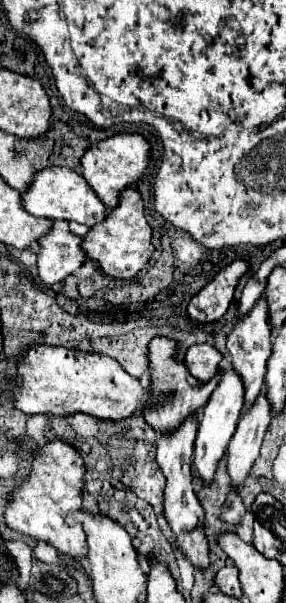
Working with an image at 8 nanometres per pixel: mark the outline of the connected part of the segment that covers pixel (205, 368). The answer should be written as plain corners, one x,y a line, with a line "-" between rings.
195,344
187,350
185,356
185,364
191,370
191,374
195,378
199,378
199,382
209,382
217,370
219,370
219,362
221,362
221,352
211,346
211,344

